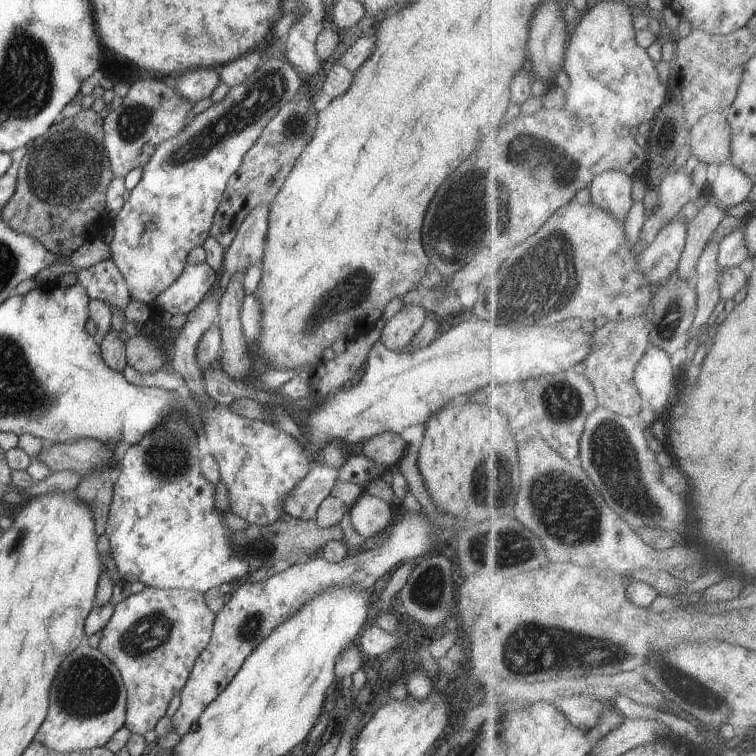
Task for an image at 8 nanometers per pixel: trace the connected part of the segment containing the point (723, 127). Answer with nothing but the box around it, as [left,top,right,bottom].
[690,112,732,165]

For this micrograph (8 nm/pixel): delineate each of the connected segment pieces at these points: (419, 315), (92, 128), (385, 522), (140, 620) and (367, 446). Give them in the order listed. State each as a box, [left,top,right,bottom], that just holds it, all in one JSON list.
[[382,304,426,351],[1,109,114,257],[349,492,394,538],[97,587,216,735],[362,431,407,470]]

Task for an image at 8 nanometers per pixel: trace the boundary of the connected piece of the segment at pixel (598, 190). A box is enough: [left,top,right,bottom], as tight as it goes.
[591,171,637,224]

